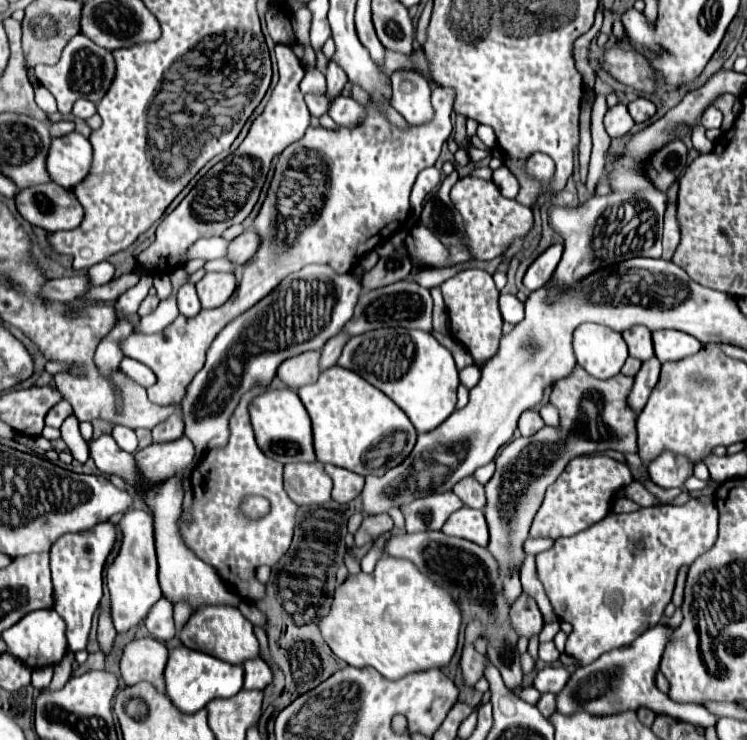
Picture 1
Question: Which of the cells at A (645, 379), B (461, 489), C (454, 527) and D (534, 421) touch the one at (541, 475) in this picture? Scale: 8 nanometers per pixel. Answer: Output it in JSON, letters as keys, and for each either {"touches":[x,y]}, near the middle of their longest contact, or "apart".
{"A":{"touches":[628,396]},"B":{"touches":[485,496]},"C":{"touches":[487,527]},"D":{"touches":[534,434]}}

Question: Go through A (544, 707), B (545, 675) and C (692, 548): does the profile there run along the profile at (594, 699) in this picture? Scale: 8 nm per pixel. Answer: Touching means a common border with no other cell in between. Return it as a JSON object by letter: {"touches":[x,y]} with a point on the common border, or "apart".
{"A":{"touches":[554,702]},"B":{"touches":[565,683]},"C":{"touches":[622,646]}}

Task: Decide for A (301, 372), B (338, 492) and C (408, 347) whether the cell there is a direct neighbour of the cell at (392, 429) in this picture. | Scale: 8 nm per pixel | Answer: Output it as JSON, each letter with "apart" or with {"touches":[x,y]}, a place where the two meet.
{"A":{"touches":[310,383]},"B":{"touches":[345,469]},"C":{"touches":[381,391]}}

